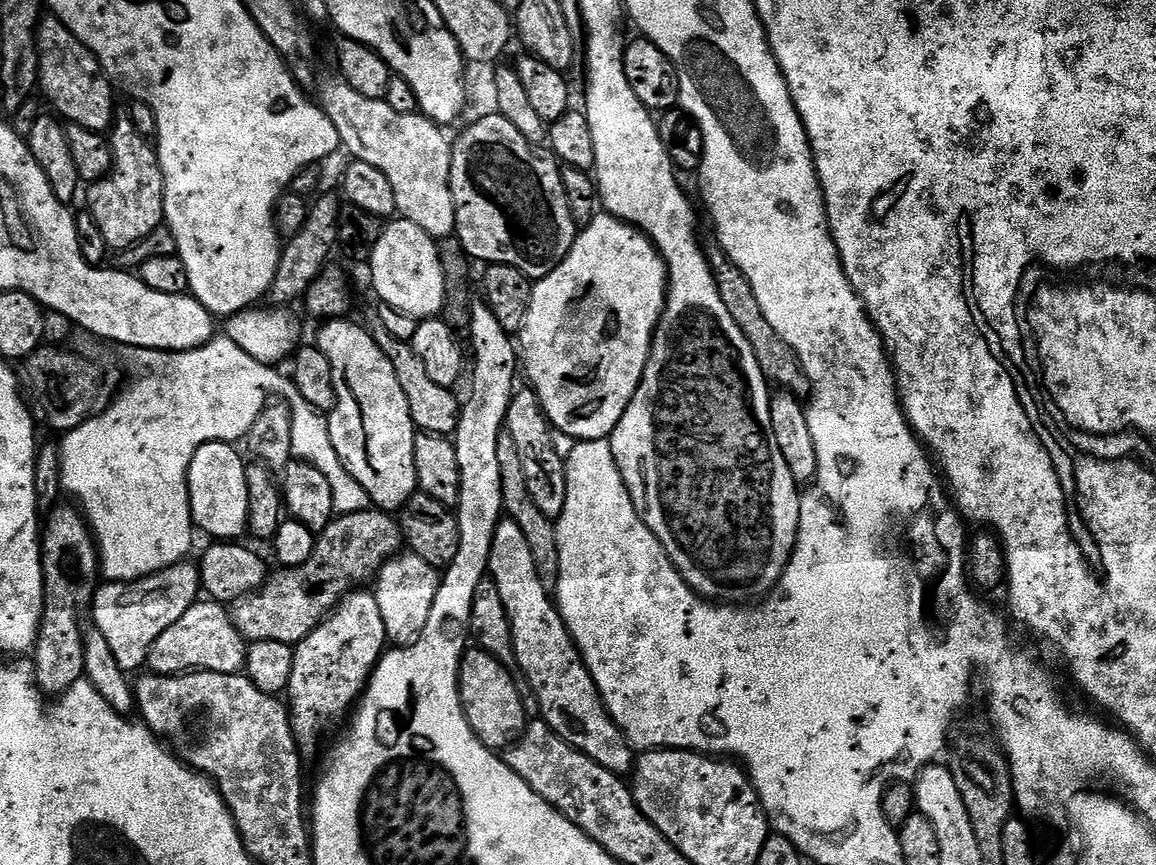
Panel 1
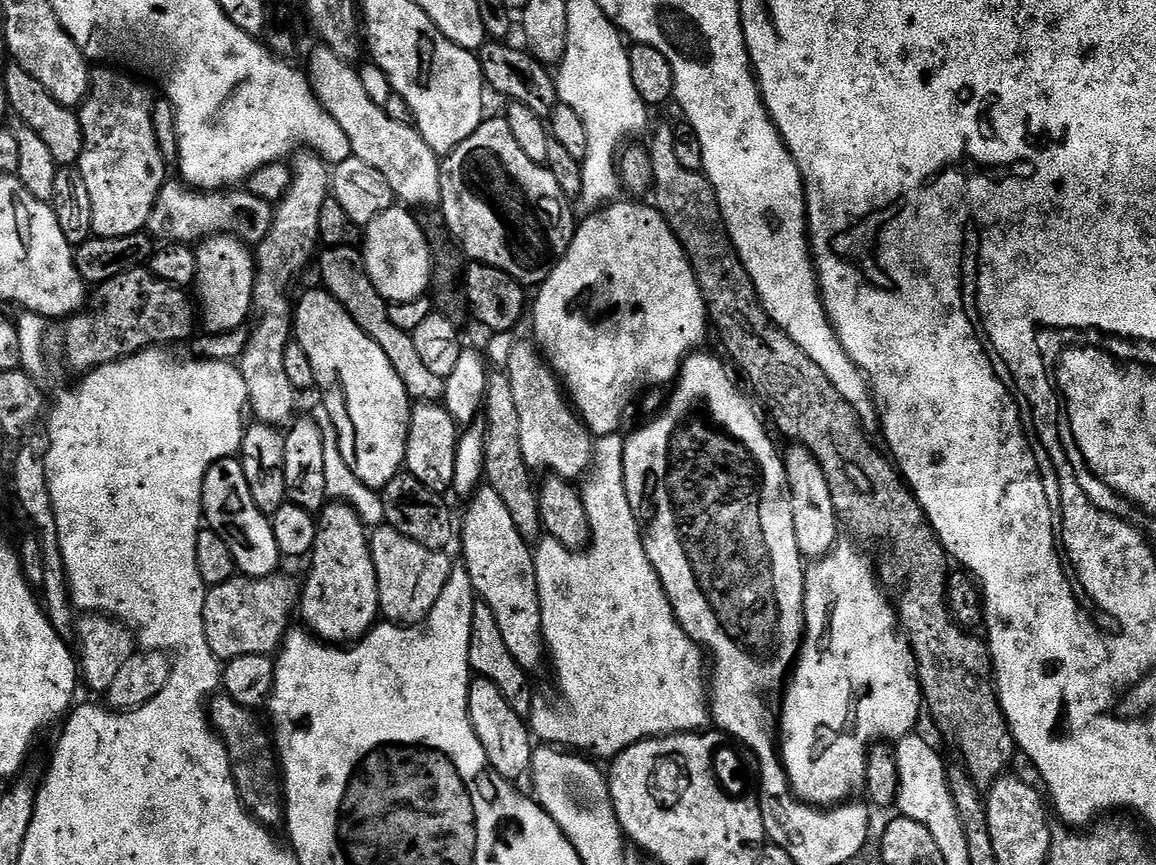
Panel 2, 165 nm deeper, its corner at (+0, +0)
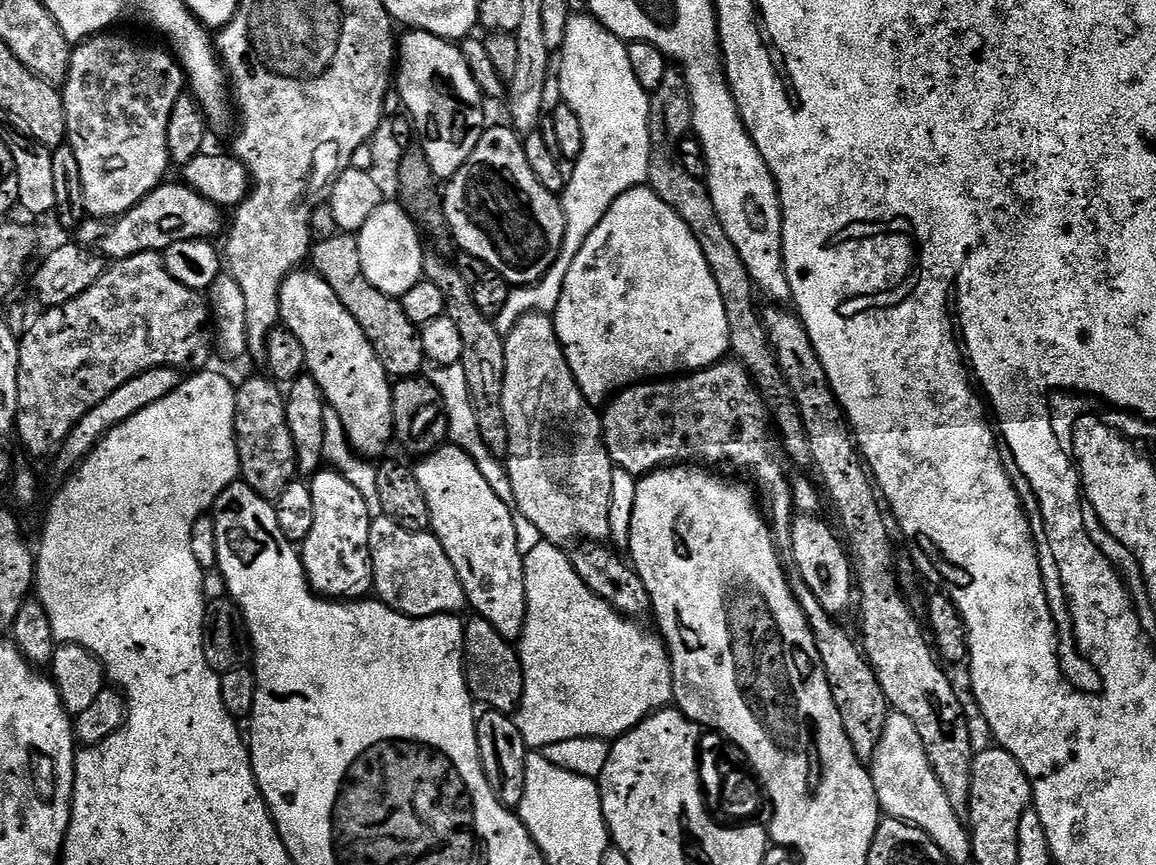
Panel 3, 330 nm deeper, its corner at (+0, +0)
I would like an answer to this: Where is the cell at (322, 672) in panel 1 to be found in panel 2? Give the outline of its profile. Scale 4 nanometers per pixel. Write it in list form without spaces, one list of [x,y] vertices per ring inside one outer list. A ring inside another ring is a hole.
[[[329,502],[318,513],[311,560],[308,581],[302,584],[298,596],[299,619],[304,619],[303,627],[317,640],[333,646],[351,646],[372,631],[381,610],[370,536],[348,505]]]

